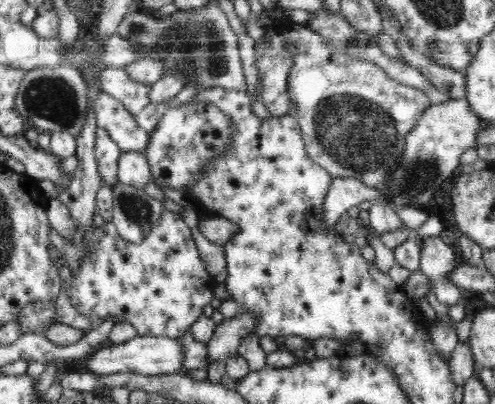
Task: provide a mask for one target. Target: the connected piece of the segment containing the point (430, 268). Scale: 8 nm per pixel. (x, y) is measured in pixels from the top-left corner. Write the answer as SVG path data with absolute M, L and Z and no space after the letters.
M439 236L424 238L420 248L420 271L435 282L446 282L455 270L456 252Z

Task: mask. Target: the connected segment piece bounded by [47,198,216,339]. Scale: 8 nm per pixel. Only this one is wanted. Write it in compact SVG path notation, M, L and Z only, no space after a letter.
M58 198L48 200L47 217L51 228L78 247L81 268L71 276L68 293L72 306L91 320L124 316L140 336L178 339L203 316L204 306L215 297L216 283L200 259L190 228L178 213L162 212L160 222L138 244L126 242L112 222L81 232L69 208Z

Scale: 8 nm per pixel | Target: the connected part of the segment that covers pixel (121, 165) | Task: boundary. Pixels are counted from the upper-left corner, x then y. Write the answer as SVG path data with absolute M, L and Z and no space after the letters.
M122 152L118 159L118 180L142 188L153 181L152 171L142 152Z

